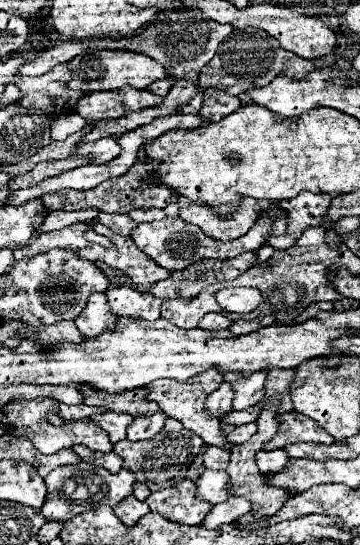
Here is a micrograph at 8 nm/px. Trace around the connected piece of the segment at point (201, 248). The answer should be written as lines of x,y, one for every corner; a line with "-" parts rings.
265,213
261,217
261,221
255,223
255,227
247,235
239,237
237,241
229,241
229,243
211,239
199,227
195,227
191,223
185,223
181,217
165,217
161,221
153,221
153,223
139,223
139,227
133,231
131,239
159,267
163,267
167,271
177,271
177,269
189,267
191,263
195,263
199,259
231,259
231,257
237,257
237,255
247,253
247,251
257,251
259,247
265,245
267,235
273,229
273,219
275,219
275,215
269,217
269,213

